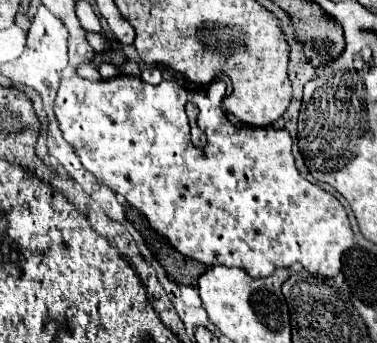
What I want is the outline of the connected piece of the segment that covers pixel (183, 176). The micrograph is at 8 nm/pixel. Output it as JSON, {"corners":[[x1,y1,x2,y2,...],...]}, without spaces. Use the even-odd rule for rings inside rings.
{"corners":[[118,74,116,78,110,80,100,80,100,82,92,82,80,76,70,76,70,78,62,78,60,80,60,88,58,88,58,96,54,102,54,114,58,120,58,126,62,130,64,140,74,148,76,156,80,158,80,164,94,174,94,178,102,184,106,184,110,190,114,190,116,194,122,194,136,210,140,210,146,220,150,222,150,226,160,232,164,238,168,238,168,242,184,256,198,260,206,266,214,266,214,264,222,264,222,266,234,266,234,268,242,268,246,270,252,278,264,278,274,274,274,270,278,268,290,268,292,264,300,262,310,274,318,274,324,278,334,278,340,272,342,266,342,254,354,244,354,232,350,228,350,220,348,214,344,210,344,206,338,202,338,198,334,198,330,192,322,190,320,186,308,182,306,178,302,178,302,174,296,170,294,166,294,156,292,156,292,138,286,130,276,130,276,128,252,128,252,126,236,126,228,120,226,112,222,110,222,100,226,94,226,84,222,80,212,82,208,86,194,86,194,88,186,88,178,82,170,82,170,80,162,80,158,86,152,86,148,82,144,82,140,76,126,76,126,74],[186,102,194,102,200,108,198,114,198,126,200,130,206,134,206,146,198,148,192,144,190,140,190,126,188,126,188,118,184,112]]}

